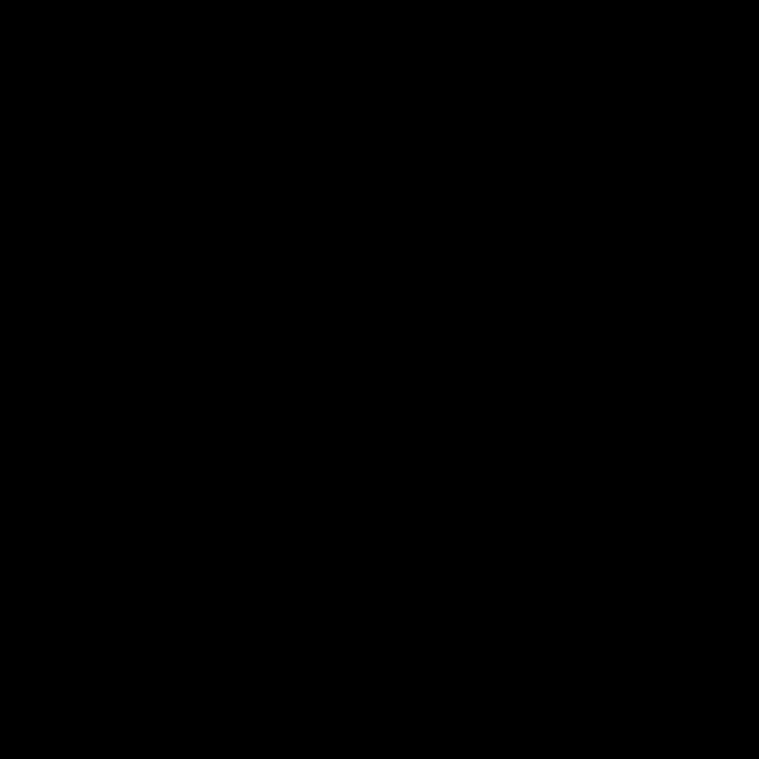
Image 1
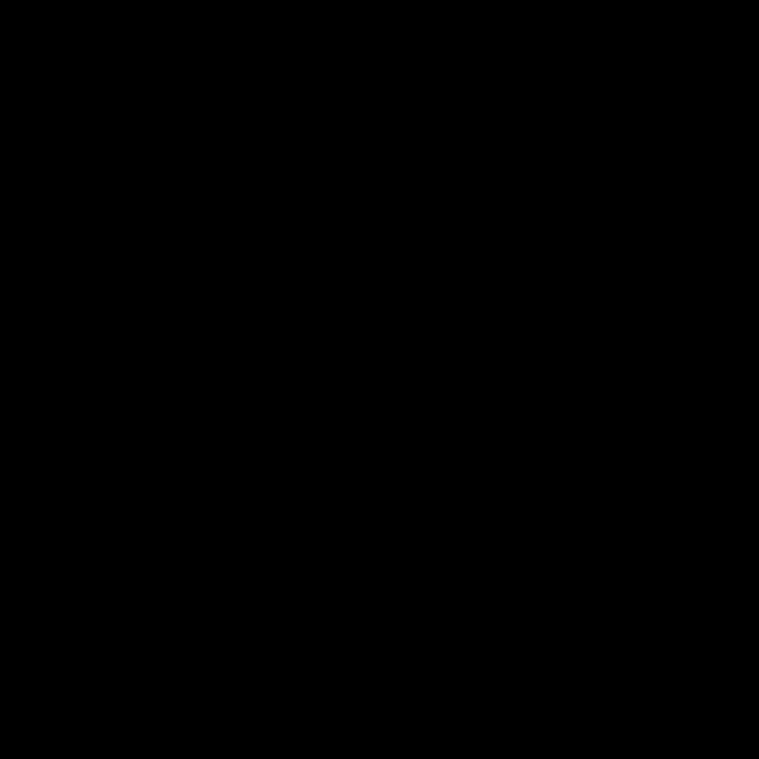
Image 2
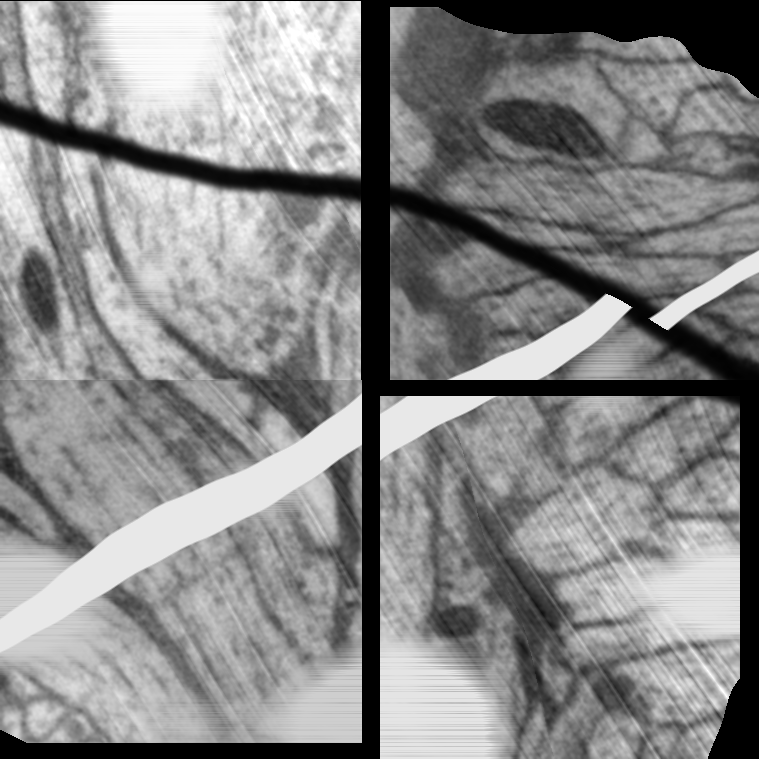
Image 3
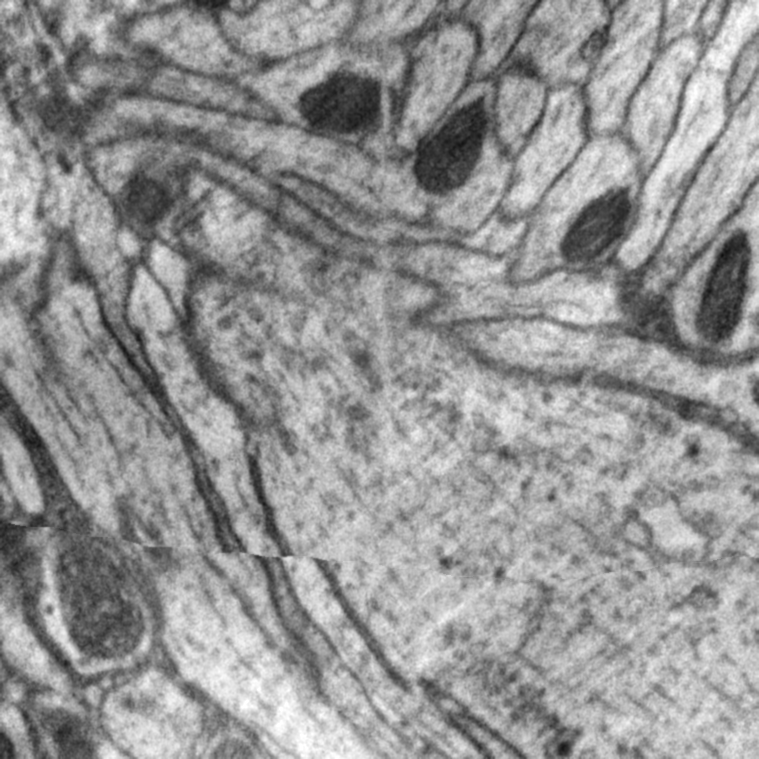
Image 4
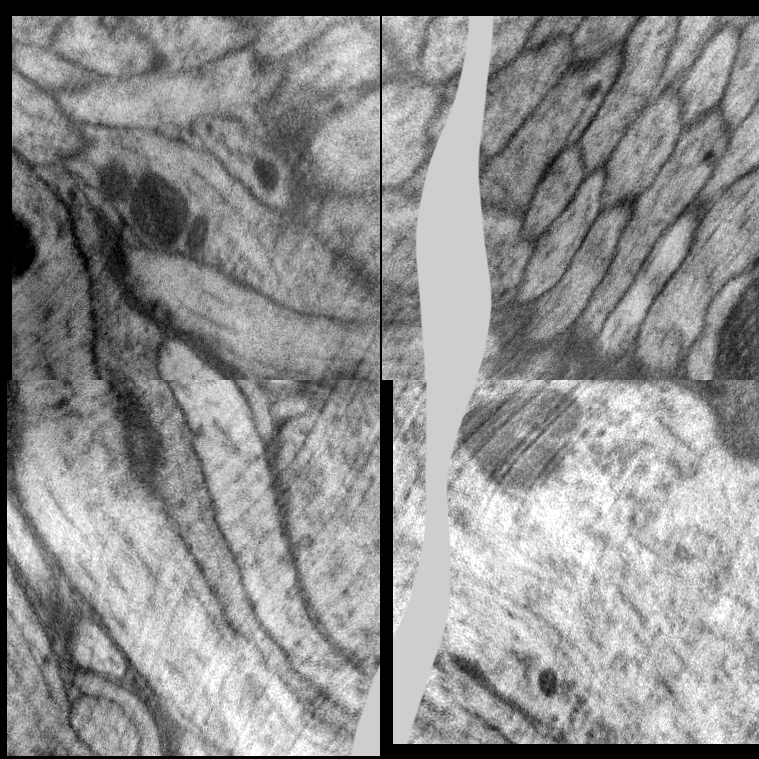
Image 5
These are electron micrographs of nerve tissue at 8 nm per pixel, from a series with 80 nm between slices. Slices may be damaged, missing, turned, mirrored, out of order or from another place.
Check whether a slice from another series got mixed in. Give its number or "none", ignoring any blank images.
none

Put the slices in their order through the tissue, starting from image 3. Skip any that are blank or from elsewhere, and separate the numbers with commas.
3, 5, 4

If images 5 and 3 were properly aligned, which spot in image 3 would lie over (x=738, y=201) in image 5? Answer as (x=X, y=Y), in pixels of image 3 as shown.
(x=682, y=214)

